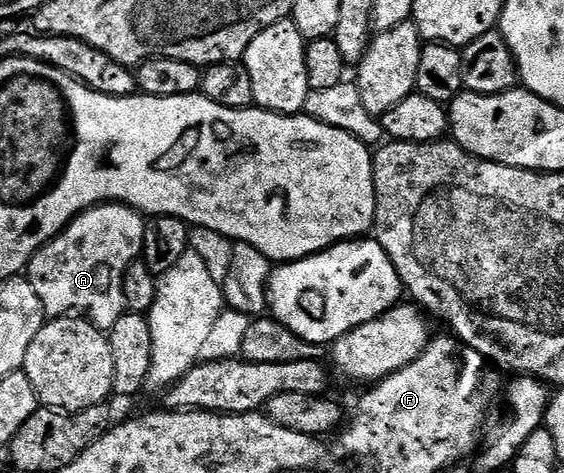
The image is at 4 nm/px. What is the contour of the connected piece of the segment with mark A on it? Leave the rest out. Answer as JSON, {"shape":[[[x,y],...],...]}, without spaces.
{"shape":[[[105,204],[84,210],[61,232],[38,250],[26,267],[26,276],[30,280],[38,300],[42,300],[42,308],[49,319],[79,316],[102,331],[110,331],[114,324],[126,313],[124,308],[124,292],[122,282],[126,276],[126,268],[142,255],[142,236],[146,218],[139,210],[131,206]]]}

